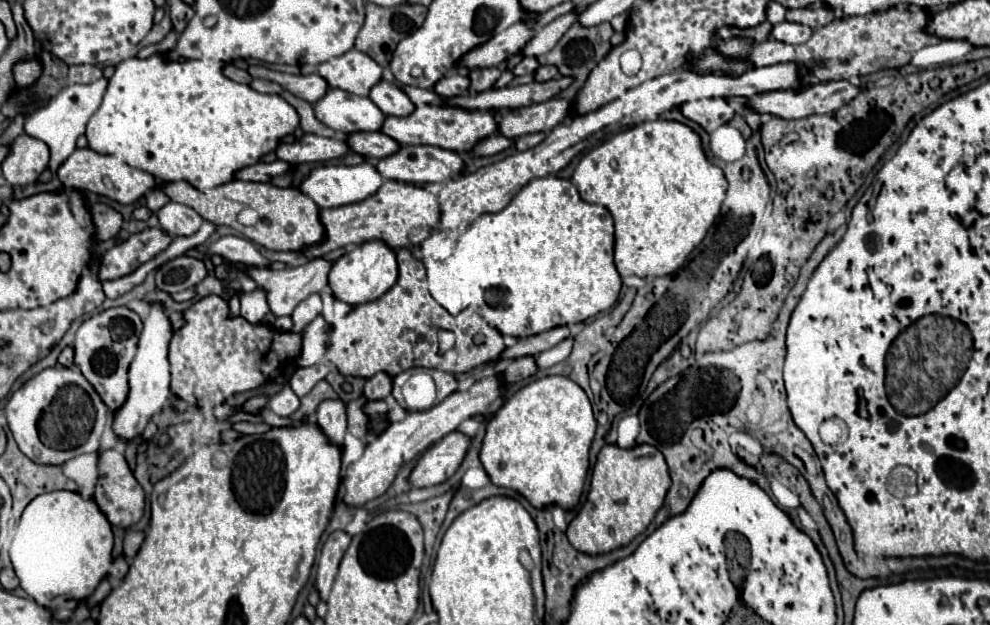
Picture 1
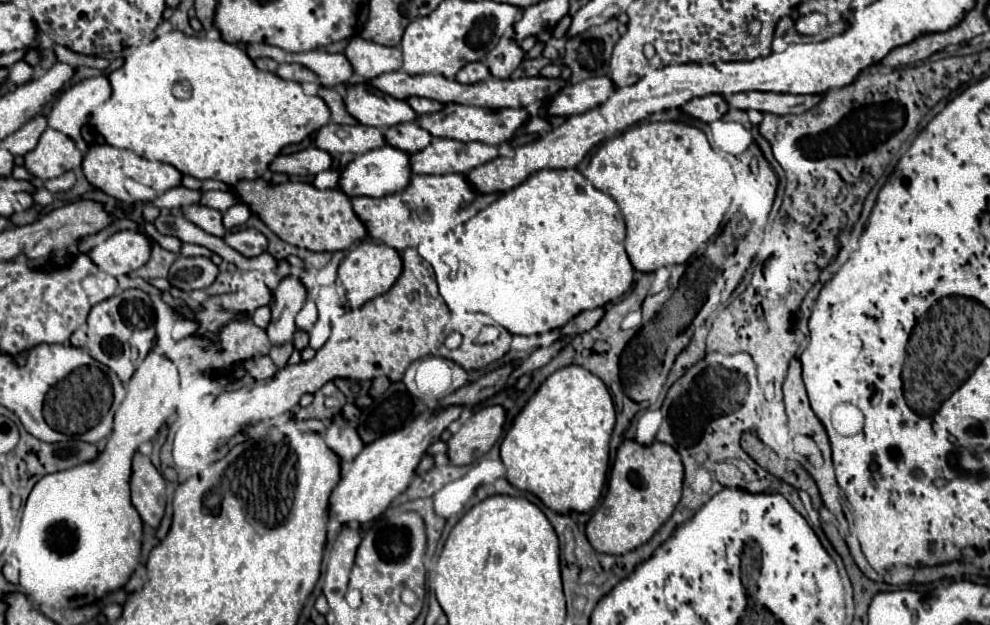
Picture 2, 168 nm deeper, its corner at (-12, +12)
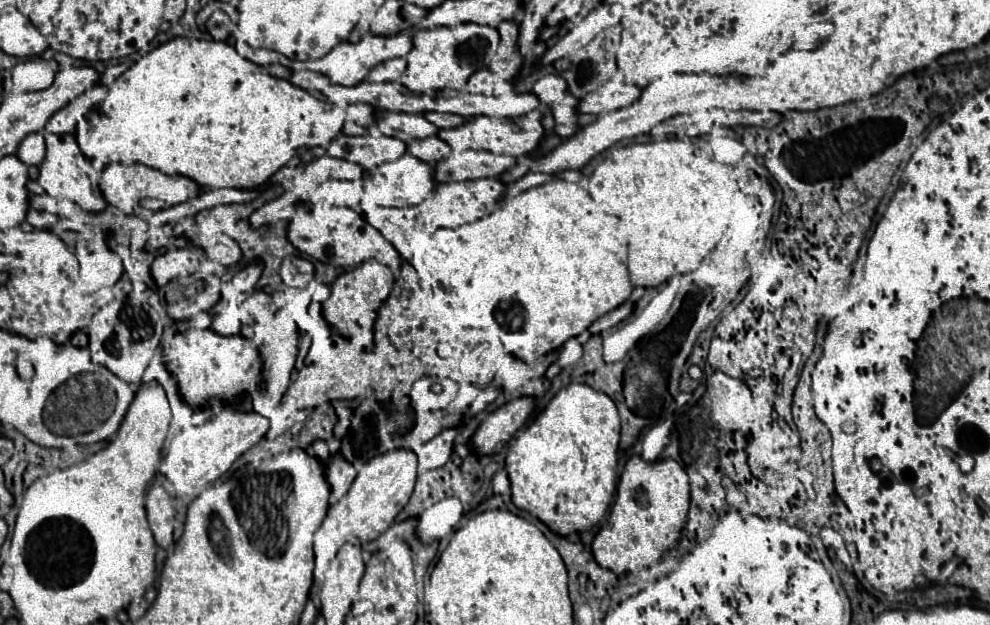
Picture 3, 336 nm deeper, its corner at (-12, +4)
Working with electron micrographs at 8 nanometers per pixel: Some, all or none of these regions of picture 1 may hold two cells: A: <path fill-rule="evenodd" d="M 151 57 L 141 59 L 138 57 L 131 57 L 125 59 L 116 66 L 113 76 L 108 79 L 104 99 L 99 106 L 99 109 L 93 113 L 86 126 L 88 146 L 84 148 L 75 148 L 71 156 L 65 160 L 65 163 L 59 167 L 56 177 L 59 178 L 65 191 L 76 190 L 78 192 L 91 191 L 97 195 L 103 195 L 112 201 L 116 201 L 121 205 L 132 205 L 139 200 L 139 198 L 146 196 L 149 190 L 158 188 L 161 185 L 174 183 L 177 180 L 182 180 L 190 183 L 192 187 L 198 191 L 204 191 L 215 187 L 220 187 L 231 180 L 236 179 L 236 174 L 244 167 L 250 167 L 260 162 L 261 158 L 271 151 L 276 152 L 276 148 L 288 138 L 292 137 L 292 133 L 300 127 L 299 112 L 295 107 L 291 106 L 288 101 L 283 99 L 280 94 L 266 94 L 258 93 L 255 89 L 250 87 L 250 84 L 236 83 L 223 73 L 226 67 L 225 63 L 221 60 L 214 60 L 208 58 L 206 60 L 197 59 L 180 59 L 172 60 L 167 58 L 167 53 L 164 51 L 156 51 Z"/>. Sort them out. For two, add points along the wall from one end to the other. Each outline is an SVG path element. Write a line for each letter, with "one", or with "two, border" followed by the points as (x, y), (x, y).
A: two, border (87, 146), (101, 154), (117, 156), (131, 166), (145, 170), (159, 184)

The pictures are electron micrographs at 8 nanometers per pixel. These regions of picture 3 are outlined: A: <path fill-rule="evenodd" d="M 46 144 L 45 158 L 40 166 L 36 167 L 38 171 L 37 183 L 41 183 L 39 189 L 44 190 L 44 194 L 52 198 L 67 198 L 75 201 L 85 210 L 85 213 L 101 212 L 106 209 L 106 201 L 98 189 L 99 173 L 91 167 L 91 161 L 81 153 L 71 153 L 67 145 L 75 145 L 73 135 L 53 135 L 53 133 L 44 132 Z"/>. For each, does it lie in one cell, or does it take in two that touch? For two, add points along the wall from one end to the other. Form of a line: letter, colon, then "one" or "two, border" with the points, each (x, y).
A: one

